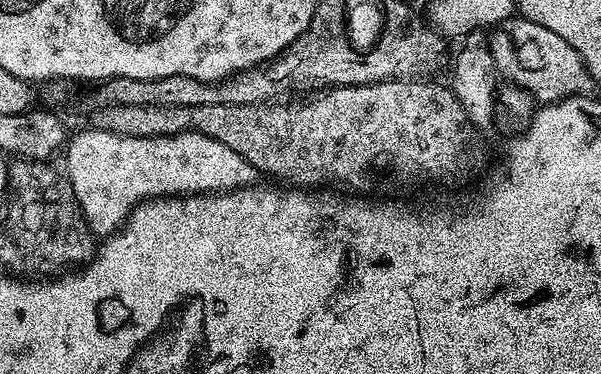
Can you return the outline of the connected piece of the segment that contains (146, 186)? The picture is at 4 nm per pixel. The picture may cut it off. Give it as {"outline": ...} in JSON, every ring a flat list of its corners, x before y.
{"outline":[[84,128,81,134,73,138,71,135,67,150,66,177,71,197,80,206,89,231,96,236,115,234,132,209,149,198,239,190,241,186,253,185,258,178,258,171,242,160,234,148,196,130,174,136,139,138]]}

